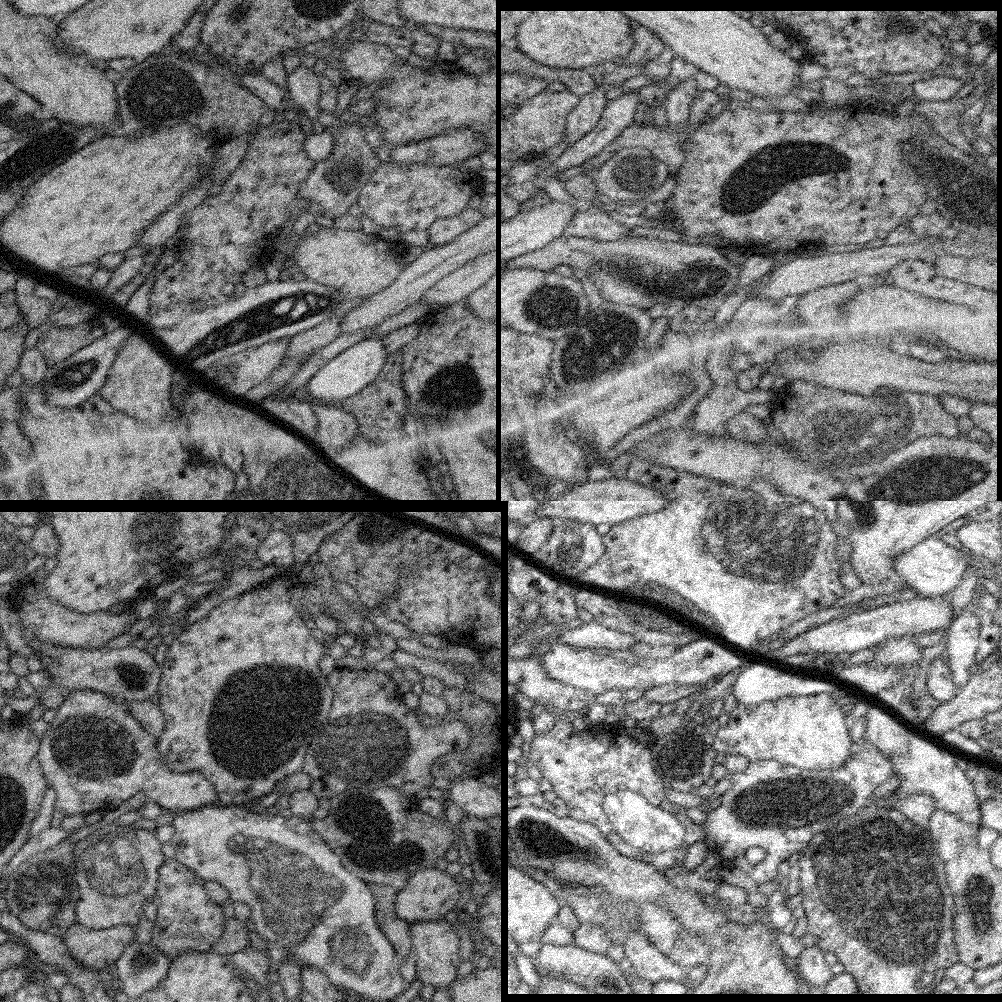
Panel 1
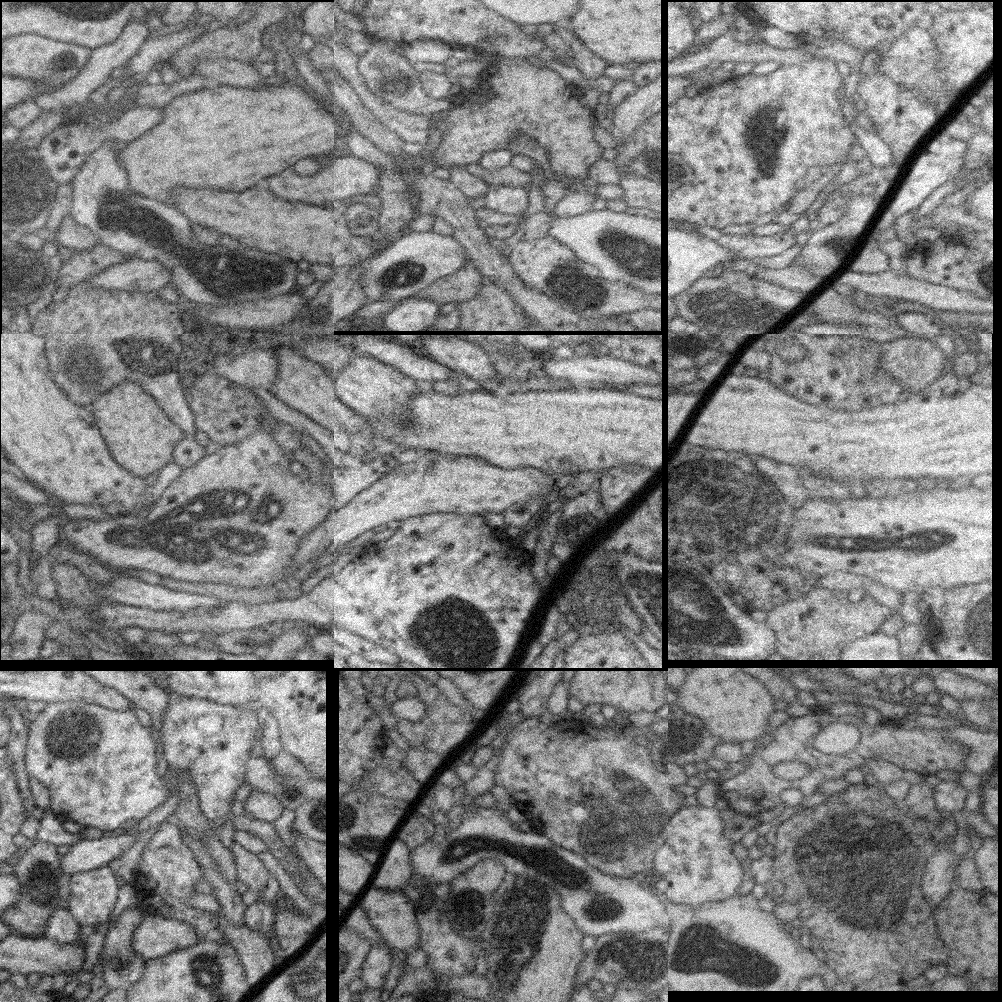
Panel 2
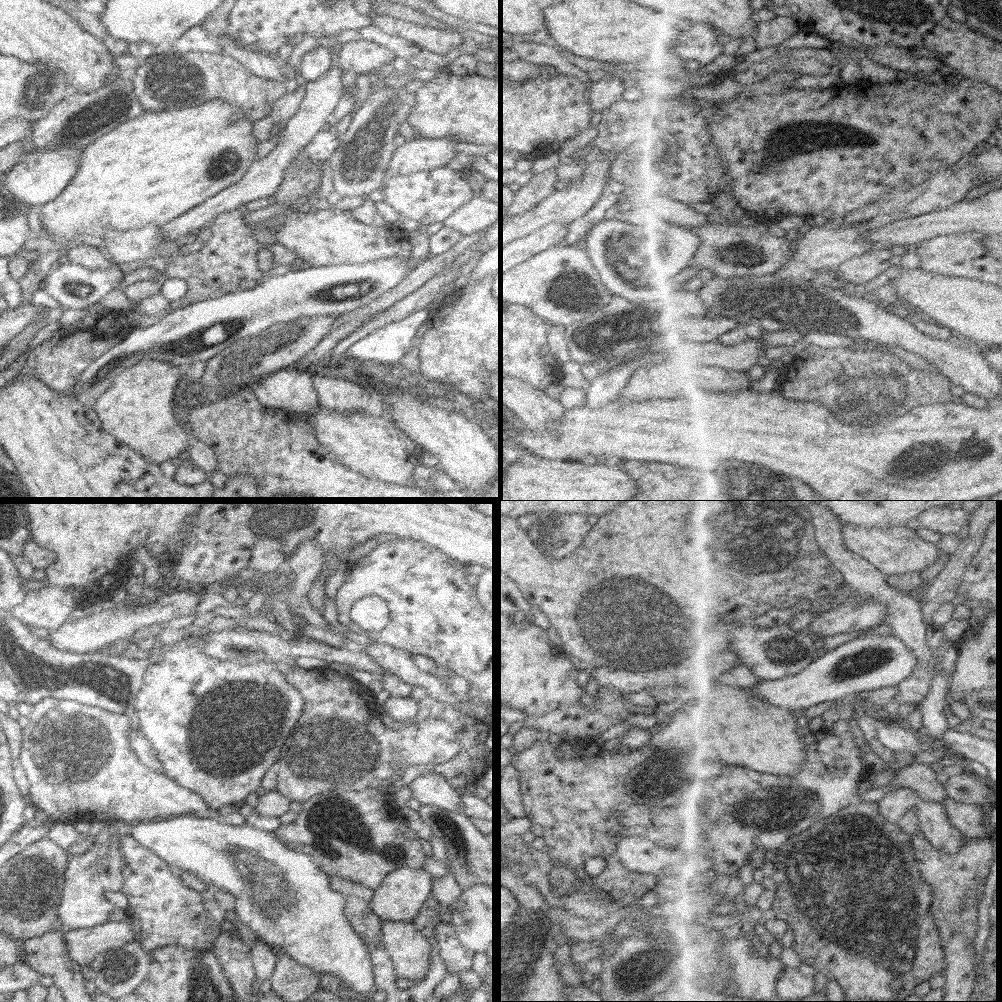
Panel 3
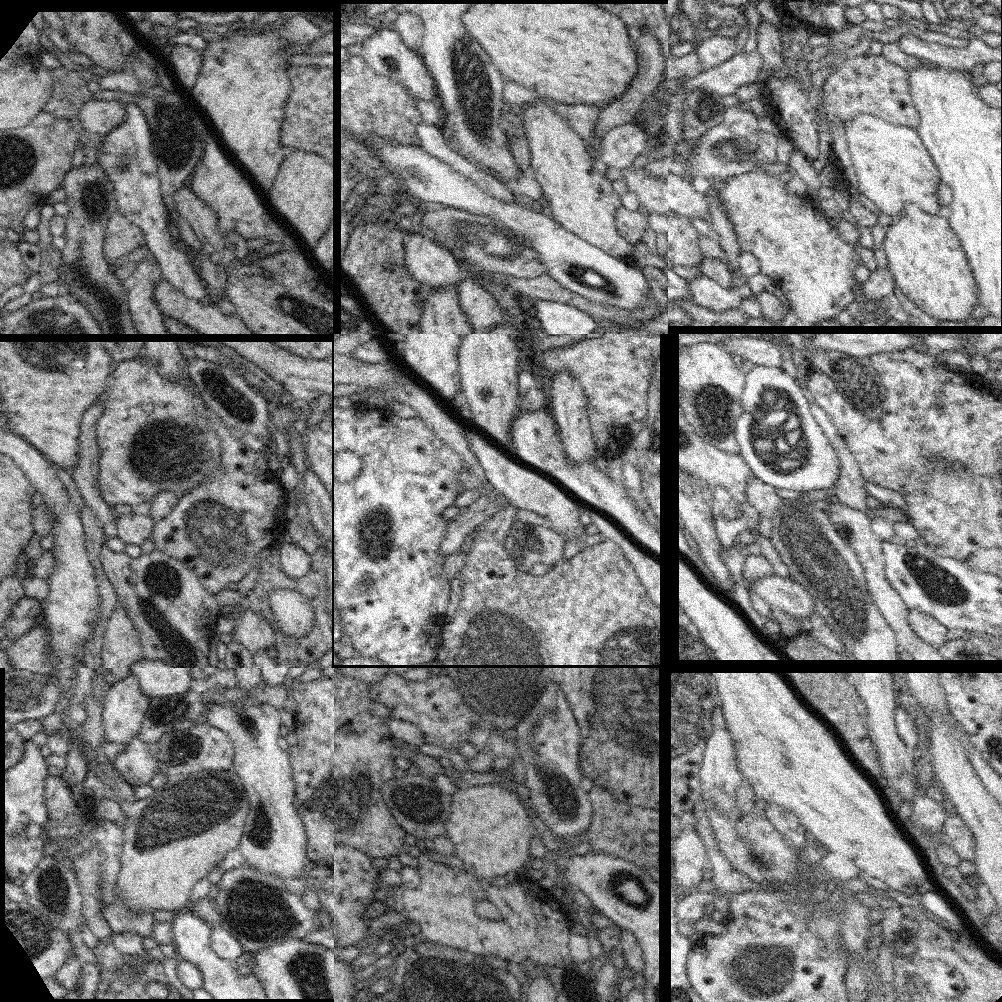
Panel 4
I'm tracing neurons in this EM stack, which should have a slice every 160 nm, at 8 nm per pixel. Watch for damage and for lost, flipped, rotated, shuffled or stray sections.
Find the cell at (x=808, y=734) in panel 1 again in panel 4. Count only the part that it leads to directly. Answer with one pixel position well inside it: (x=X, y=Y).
(x=491, y=832)

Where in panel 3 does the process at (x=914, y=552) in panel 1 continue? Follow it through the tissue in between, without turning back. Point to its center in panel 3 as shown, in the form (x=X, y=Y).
(x=895, y=550)

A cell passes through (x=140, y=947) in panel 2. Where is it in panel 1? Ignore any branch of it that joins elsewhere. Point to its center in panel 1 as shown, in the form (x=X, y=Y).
(x=95, y=949)

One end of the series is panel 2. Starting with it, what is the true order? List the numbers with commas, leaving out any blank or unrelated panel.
2, 4, 3, 1

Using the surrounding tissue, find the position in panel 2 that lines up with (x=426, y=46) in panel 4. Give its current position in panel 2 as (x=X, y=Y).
(x=108, y=249)

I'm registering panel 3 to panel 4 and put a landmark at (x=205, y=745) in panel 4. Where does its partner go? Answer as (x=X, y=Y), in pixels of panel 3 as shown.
(x=476, y=903)

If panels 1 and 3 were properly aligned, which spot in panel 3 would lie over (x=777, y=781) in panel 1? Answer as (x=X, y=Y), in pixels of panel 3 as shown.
(x=750, y=793)

